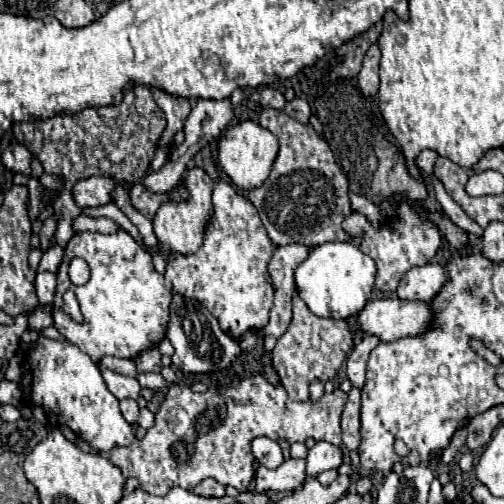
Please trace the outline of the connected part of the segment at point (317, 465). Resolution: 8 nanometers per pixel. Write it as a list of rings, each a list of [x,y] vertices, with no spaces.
[[[316,442],[316,446],[308,452],[306,458],[308,476],[318,476],[324,470],[336,470],[342,464],[342,448],[330,442]]]

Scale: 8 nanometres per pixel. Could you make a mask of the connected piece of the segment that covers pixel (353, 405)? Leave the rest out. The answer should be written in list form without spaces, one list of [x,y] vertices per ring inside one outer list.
[[[352,388],[348,394],[348,404],[342,412],[342,440],[349,451],[357,450],[360,442],[361,390]]]

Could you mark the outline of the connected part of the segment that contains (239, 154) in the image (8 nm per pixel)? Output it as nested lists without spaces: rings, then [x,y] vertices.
[[[252,120],[240,122],[240,124],[228,128],[220,136],[218,162],[220,162],[222,170],[230,176],[230,180],[242,190],[258,188],[270,176],[276,156],[278,156],[278,138],[270,130],[262,128],[260,124],[256,124]]]

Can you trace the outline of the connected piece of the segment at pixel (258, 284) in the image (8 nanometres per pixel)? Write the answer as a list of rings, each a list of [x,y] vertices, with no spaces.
[[[218,182],[214,186],[214,216],[210,218],[204,234],[204,244],[200,246],[198,252],[188,254],[188,256],[176,256],[172,254],[172,260],[168,262],[166,268],[166,278],[172,282],[172,292],[182,294],[186,298],[198,300],[202,306],[206,306],[212,316],[218,318],[220,328],[228,332],[228,336],[238,338],[242,332],[250,328],[262,328],[268,322],[268,312],[272,308],[272,284],[268,278],[268,262],[272,258],[272,242],[266,234],[266,228],[260,222],[260,216],[252,202],[242,196],[232,184]]]

